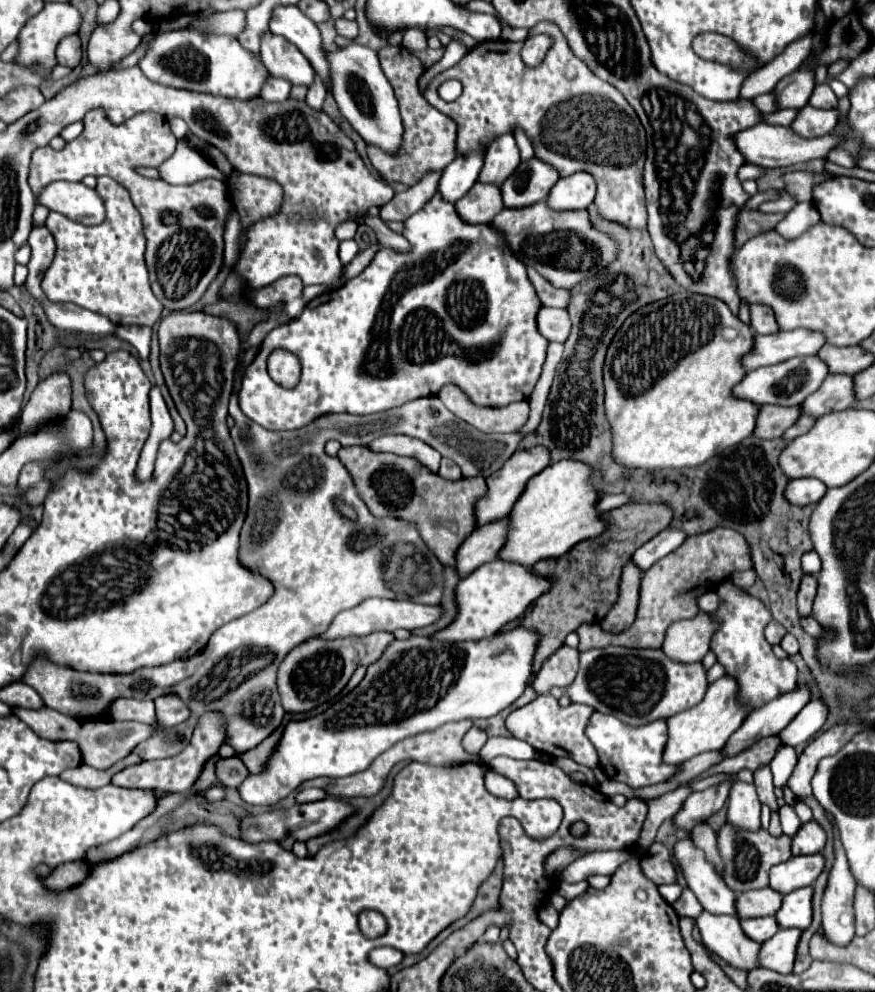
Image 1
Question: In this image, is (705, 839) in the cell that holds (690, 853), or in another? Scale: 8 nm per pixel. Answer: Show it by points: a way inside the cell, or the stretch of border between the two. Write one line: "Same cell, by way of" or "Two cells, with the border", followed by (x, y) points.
Two cells, with the border (690, 834), (697, 847), (705, 851), (707, 859), (713, 862), (717, 871), (722, 874)

